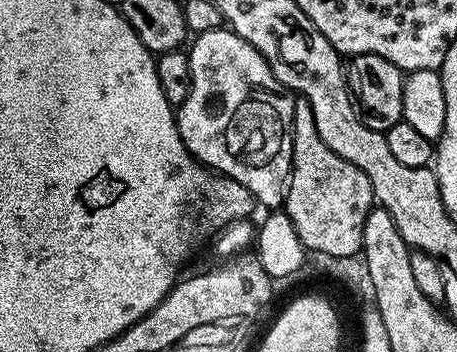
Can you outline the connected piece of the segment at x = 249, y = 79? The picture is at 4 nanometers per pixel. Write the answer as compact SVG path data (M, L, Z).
M218 26L213 31L197 34L191 40L191 43L192 47L187 48L188 60L190 61L190 77L192 78L190 81L190 93L183 105L175 112L176 124L186 149L192 153L198 163L204 164L205 167L219 173L225 179L238 181L238 185L245 187L259 206L261 203L262 206L266 207L265 209L283 208L284 197L288 189L288 176L292 173L292 118L294 117L297 96L276 80L270 65L262 57L262 53L258 53L258 49L254 49L254 45L250 45L230 29Z

